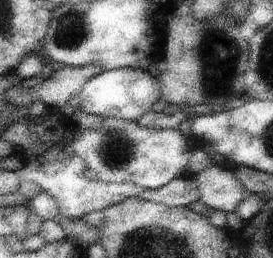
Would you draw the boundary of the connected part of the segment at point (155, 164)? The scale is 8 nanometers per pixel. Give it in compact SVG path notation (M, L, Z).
M104 117L104 125L100 129L81 130L74 138L73 146L74 153L86 161L87 167L96 173L98 179L106 183L128 182L144 187L144 189L158 189L190 170L194 154L187 142L187 137L176 129L158 131L158 129L146 129L134 121L124 121L118 117Z

